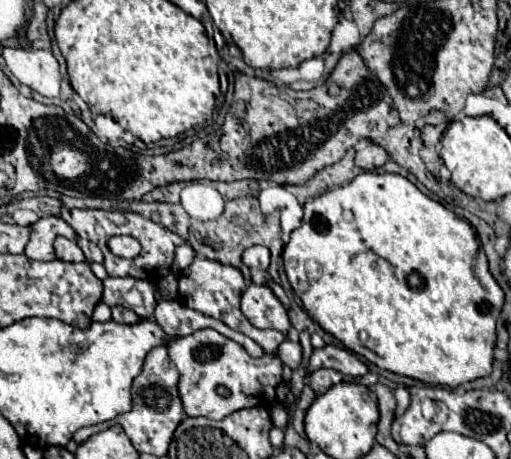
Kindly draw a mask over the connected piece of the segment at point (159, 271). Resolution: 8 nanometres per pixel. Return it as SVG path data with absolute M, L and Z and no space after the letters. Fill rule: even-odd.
M71 209L71 219L69 219L69 225L73 227L73 231L83 237L83 239L89 239L93 241L105 255L105 261L103 261L103 267L107 269L107 273L111 277L123 277L123 275L131 275L131 277L137 277L137 279L145 279L145 281L151 281L151 283L157 283L161 281L169 271L171 271L171 265L173 265L173 251L177 245L183 243L183 239L179 235L175 235L173 231L169 231L167 227L139 215L139 213L133 213L133 211L105 211L105 209ZM113 235L131 235L135 237L141 245L143 245L143 251L135 257L135 259L123 259L123 257L117 257L109 251L107 247L107 239L113 237Z

